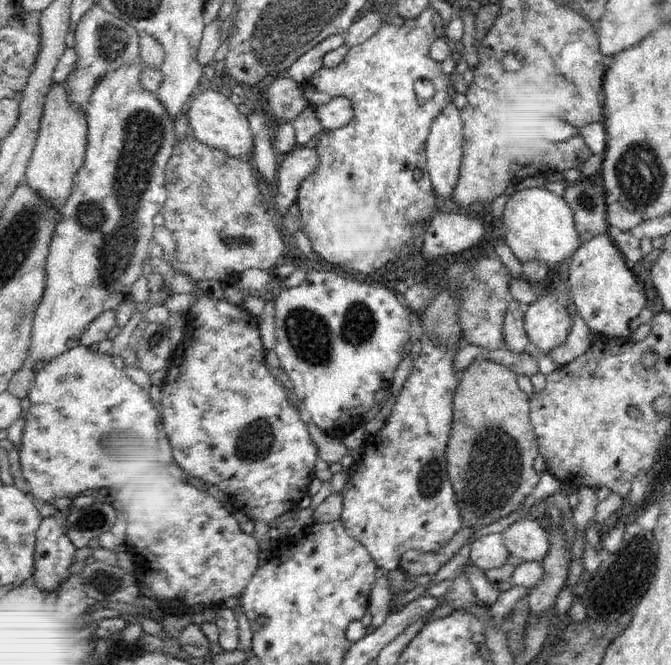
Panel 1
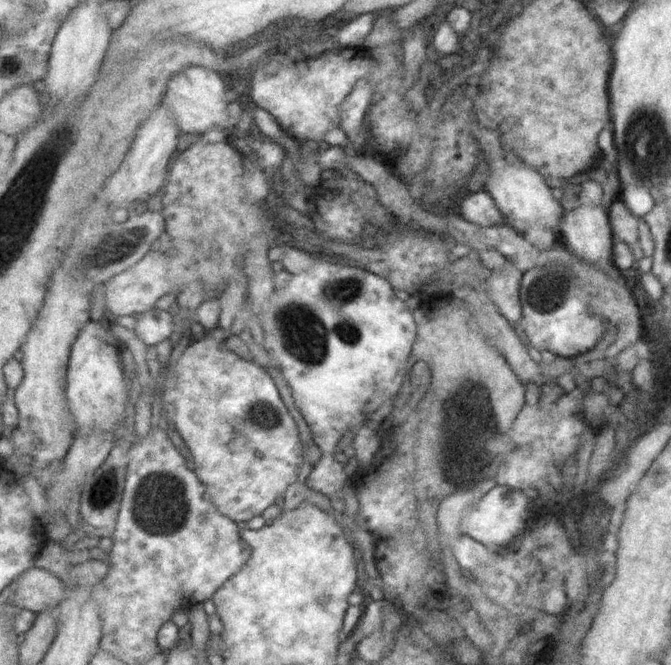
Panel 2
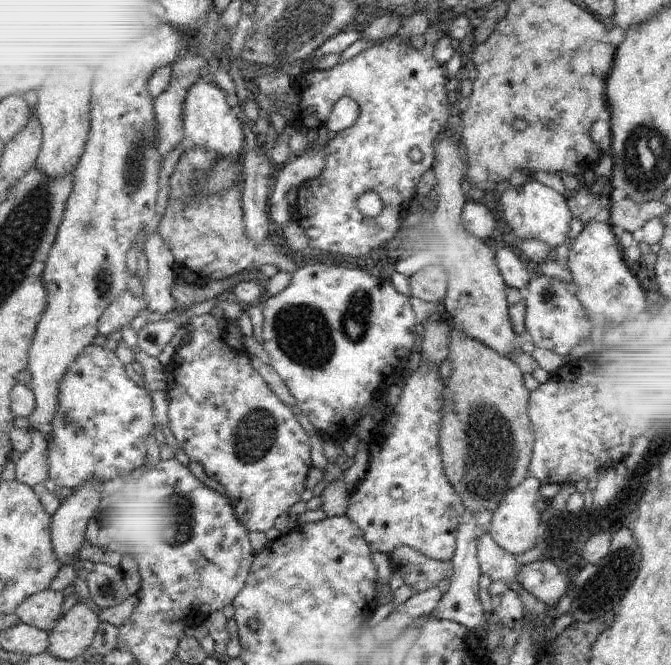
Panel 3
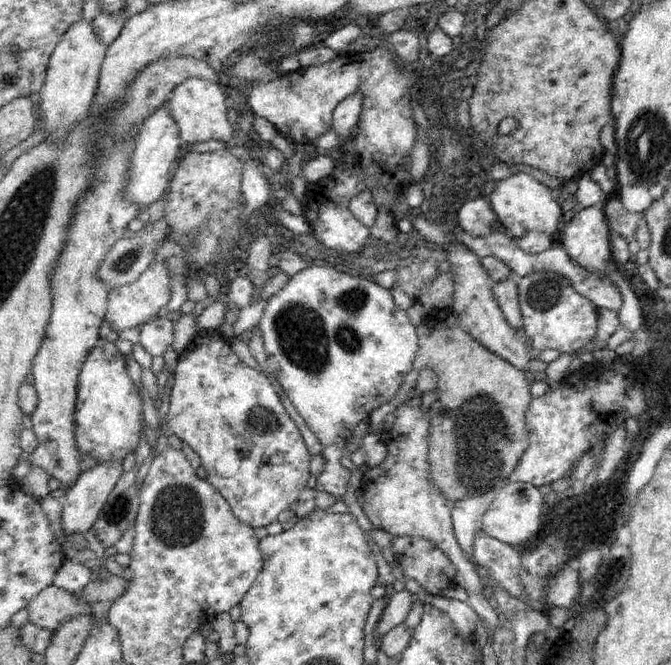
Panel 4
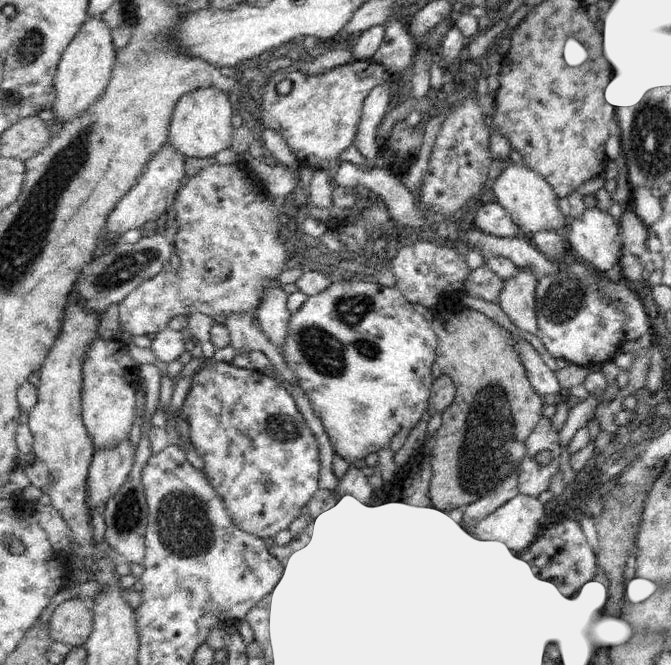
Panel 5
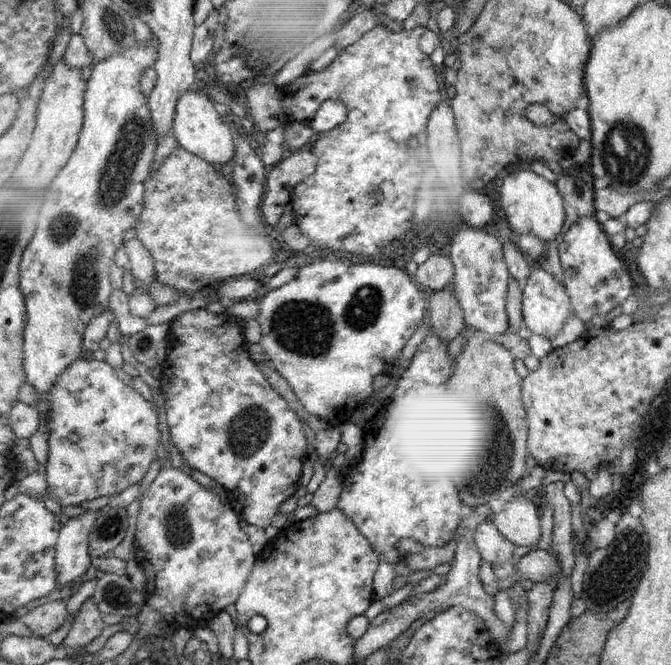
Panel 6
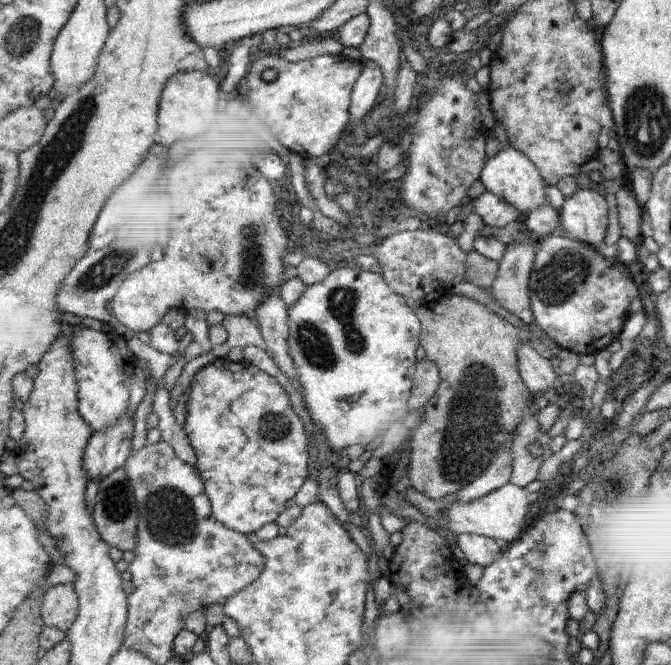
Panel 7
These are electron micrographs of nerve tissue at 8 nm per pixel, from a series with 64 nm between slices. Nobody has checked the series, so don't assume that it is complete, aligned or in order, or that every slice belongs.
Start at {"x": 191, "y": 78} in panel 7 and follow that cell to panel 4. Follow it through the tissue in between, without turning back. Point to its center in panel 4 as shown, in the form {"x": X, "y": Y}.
{"x": 199, "y": 105}

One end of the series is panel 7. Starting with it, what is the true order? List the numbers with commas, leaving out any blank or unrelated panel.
7, 5, 2, 4, 3, 6, 1

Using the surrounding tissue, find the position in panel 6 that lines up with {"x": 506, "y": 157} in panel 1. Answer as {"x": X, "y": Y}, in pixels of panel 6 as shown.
{"x": 501, "y": 142}

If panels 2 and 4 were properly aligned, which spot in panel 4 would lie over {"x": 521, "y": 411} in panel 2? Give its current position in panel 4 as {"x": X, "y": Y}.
{"x": 529, "y": 409}

